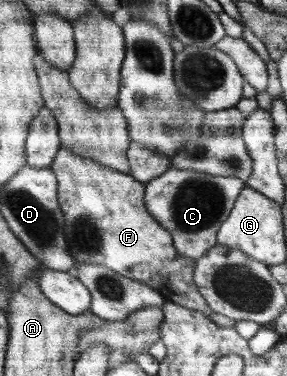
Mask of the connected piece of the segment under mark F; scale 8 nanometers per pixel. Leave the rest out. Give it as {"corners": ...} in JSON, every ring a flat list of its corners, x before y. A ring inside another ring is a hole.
{"corners":[[63,145,55,155,54,163,49,169,56,175,59,208,65,216,67,246,77,264,103,265,121,276,145,282,150,288,161,292,167,302,177,302,177,304,195,309,207,317,211,316,212,309,207,305,193,281,195,260,177,254,171,233,159,225,159,222,155,221,154,217,146,210,144,182,137,181,130,173,114,171,107,165,100,165,85,157,78,157]]}

